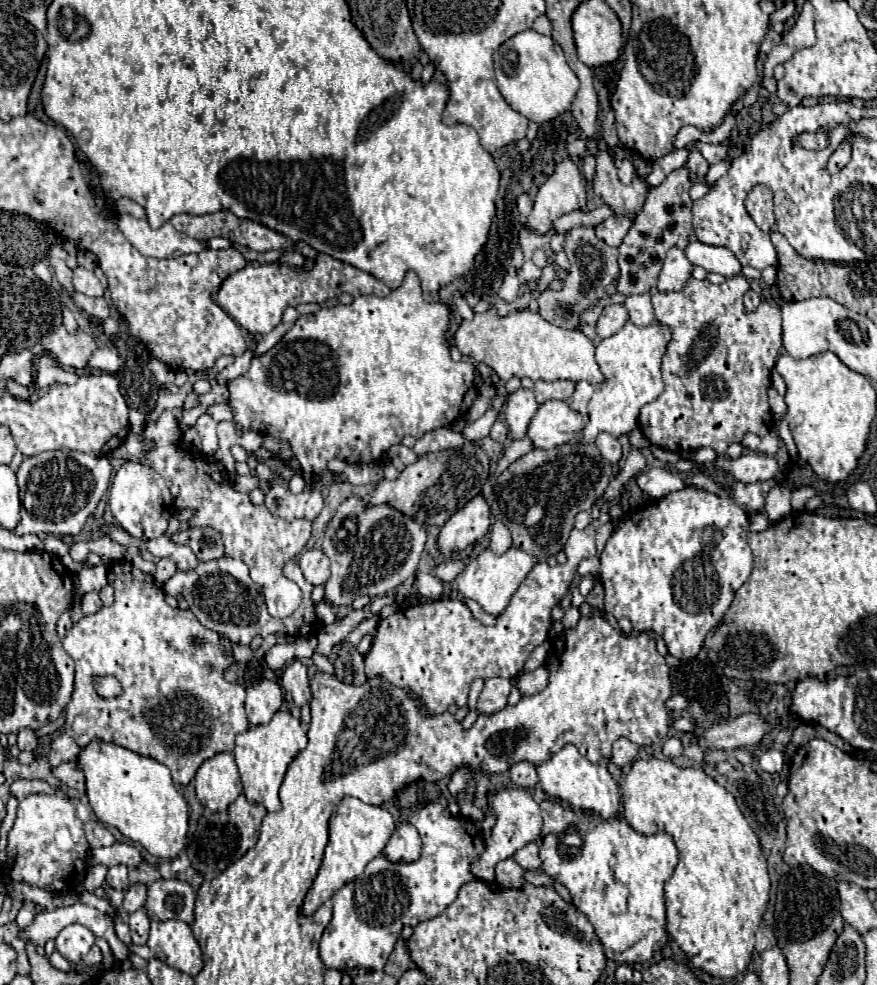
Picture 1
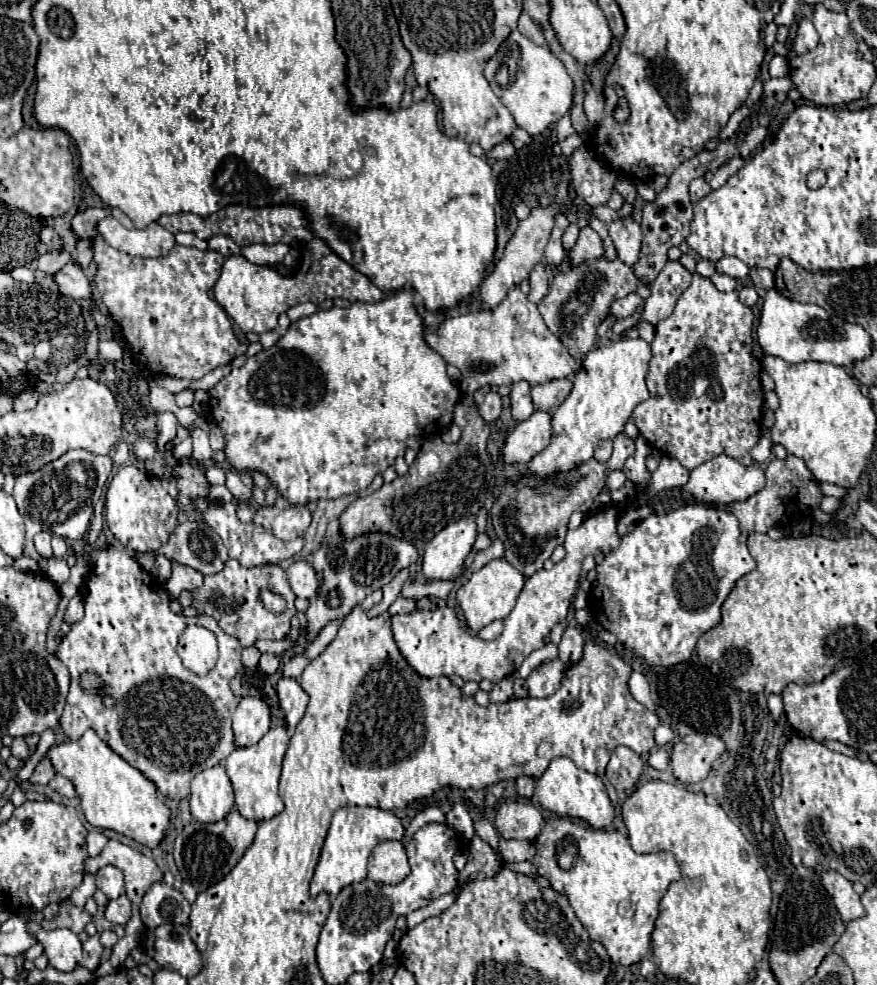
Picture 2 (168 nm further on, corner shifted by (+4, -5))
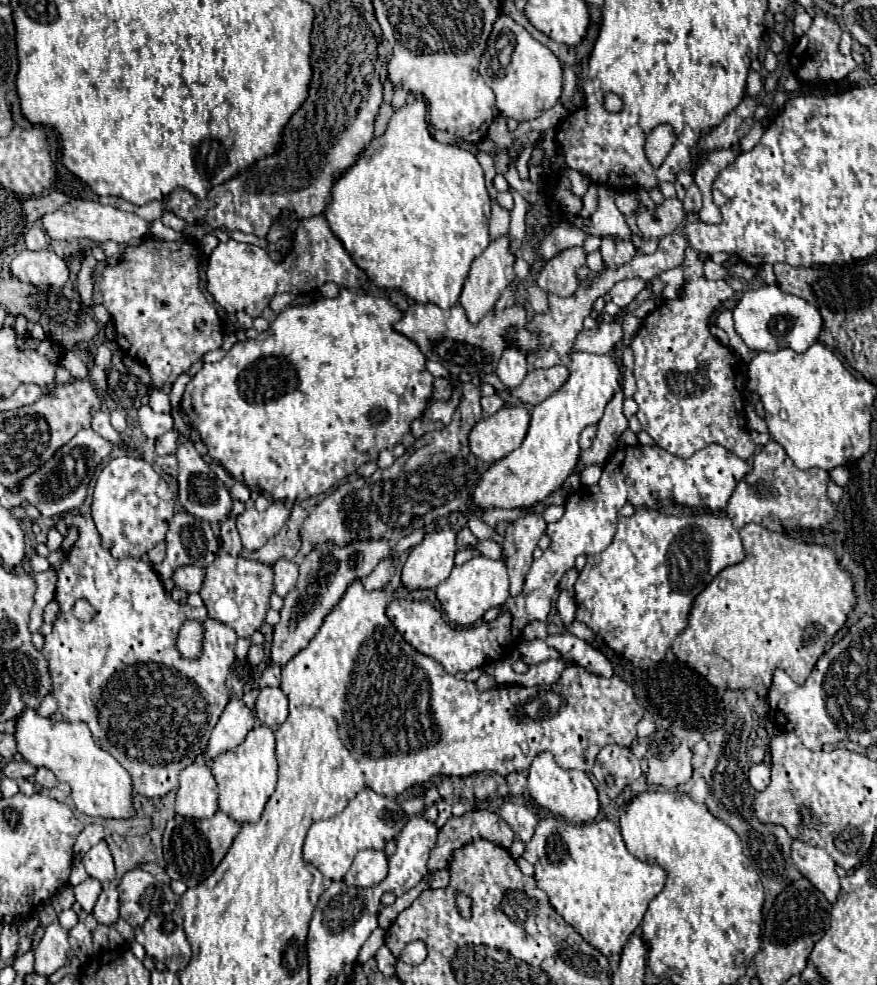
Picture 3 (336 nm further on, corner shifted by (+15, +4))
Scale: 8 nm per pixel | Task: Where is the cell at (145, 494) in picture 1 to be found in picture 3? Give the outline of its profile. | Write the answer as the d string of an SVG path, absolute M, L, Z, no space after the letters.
M129 456L113 458L97 476L93 492L93 522L101 534L103 546L117 558L139 558L165 538L169 520L173 518L173 494L169 484L147 464Z

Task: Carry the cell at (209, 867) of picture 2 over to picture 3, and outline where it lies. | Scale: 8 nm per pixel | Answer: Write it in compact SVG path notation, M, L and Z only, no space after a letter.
M217 810L215 816L209 820L193 820L193 818L183 818L175 816L165 832L163 832L163 852L167 860L167 874L171 880L181 880L189 888L201 884L211 876L211 872L217 868L217 864L223 860L225 852L229 850L231 842L239 834L241 824L229 818L223 810Z

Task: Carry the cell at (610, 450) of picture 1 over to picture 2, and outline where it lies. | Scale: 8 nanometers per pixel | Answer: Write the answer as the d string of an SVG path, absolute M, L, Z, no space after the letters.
M600 441L600 443L596 445L594 459L596 459L596 461L608 461L610 455L612 455L612 441Z

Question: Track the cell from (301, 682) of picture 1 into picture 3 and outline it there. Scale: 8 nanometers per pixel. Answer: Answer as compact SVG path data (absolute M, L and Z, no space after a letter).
M279 686L261 688L257 704L255 704L255 714L257 714L257 720L261 724L275 730L279 724L285 722L285 718L289 714L285 692Z

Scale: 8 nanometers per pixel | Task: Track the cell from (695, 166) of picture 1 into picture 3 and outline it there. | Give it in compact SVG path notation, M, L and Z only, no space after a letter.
M695 182L687 188L687 194L683 198L683 208L685 208L685 212L699 212L701 210L701 192Z

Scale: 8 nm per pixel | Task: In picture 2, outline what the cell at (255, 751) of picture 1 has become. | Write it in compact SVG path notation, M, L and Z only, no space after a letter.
M276 725L256 745L234 749L228 755L228 759L224 761L226 773L228 773L232 787L234 787L236 809L240 811L240 815L244 819L252 819L258 823L264 819L272 819L274 815L278 815L284 809L284 803L278 795L278 779L280 779L282 759L288 749L288 741L290 741L290 737L288 737L286 727Z

